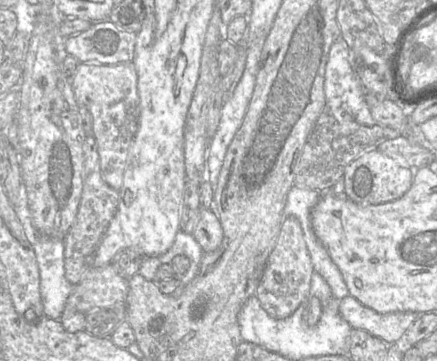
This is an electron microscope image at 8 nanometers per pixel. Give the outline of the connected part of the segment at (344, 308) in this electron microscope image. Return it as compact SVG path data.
M351 295L339 300L338 311L351 328L367 331L387 344L403 339L407 329L420 315L415 312L380 314Z

